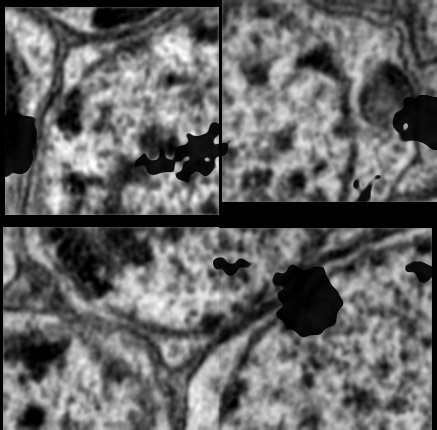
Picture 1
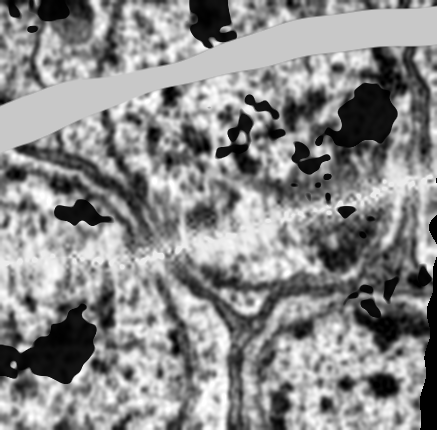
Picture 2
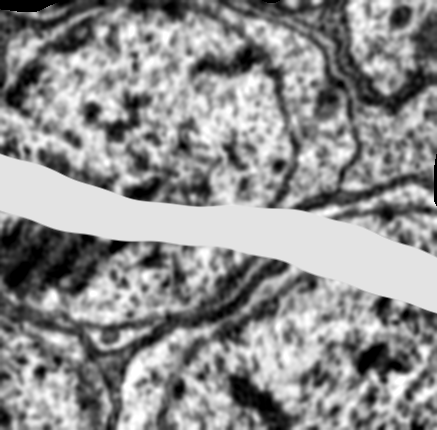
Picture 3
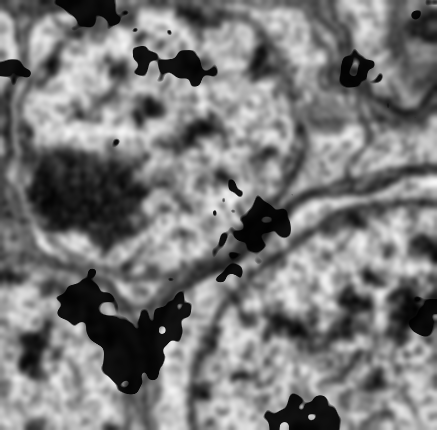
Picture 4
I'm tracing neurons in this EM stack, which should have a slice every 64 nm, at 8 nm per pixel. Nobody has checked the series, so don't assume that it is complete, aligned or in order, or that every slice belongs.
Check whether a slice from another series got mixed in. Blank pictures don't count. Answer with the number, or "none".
none

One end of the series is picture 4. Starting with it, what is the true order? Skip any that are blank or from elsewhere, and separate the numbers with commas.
4, 3, 2, 1

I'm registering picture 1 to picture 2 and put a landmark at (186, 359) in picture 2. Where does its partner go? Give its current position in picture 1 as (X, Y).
(223, 413)

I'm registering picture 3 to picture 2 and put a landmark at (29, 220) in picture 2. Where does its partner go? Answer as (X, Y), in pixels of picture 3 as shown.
(346, 314)

